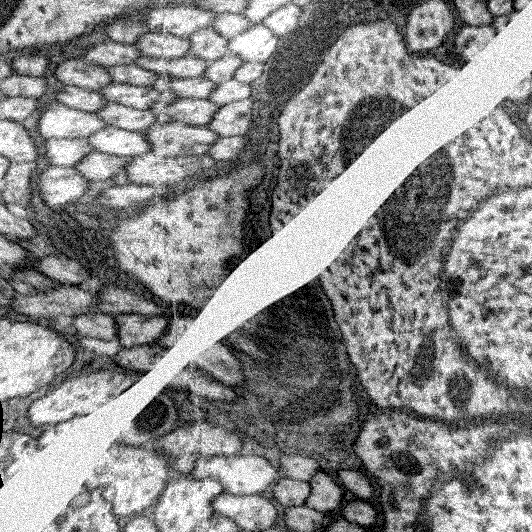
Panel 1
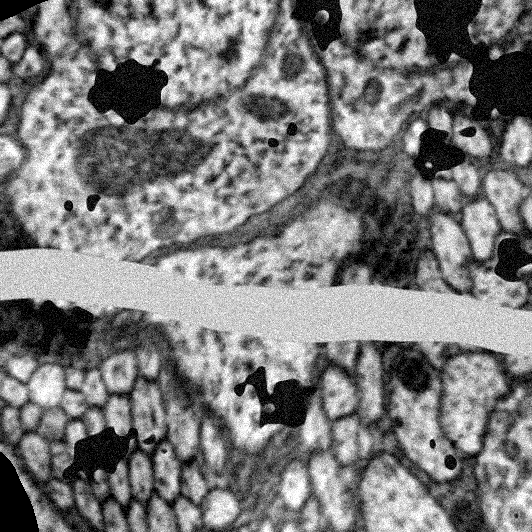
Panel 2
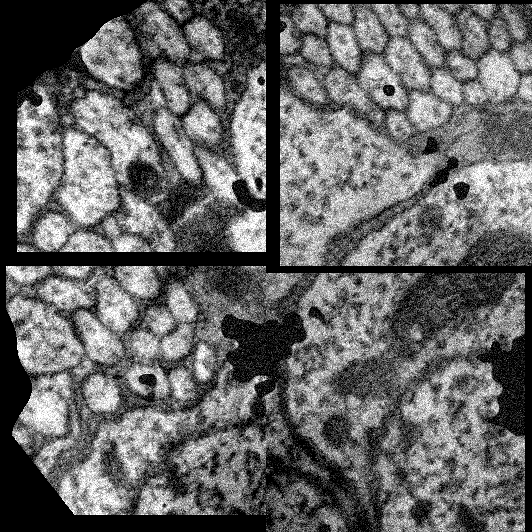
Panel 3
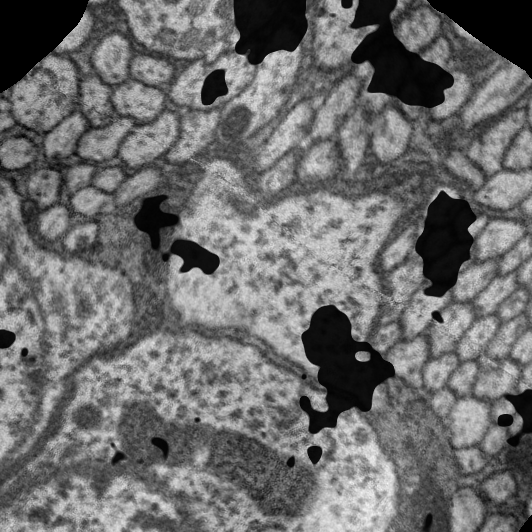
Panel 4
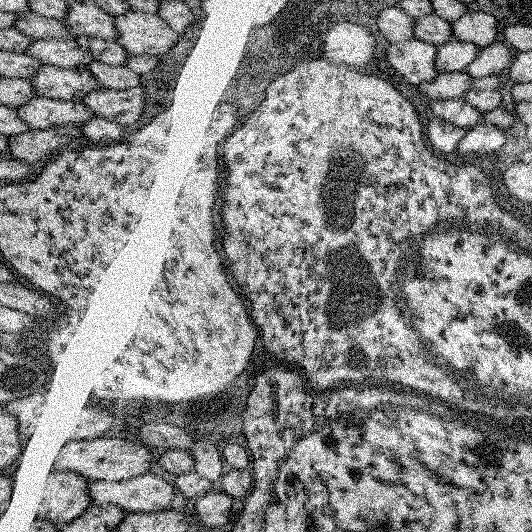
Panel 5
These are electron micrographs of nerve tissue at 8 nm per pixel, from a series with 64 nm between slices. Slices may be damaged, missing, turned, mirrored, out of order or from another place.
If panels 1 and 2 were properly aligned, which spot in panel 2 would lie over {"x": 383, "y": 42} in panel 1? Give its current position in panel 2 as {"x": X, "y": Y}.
{"x": 24, "y": 186}

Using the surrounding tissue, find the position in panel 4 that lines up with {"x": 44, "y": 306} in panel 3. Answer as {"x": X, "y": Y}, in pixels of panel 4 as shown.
{"x": 77, "y": 93}

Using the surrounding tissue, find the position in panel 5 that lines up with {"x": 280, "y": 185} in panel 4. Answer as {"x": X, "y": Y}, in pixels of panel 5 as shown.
{"x": 46, "y": 298}

